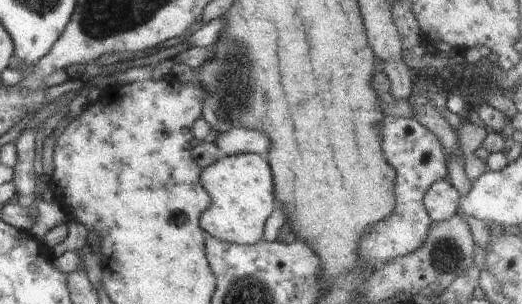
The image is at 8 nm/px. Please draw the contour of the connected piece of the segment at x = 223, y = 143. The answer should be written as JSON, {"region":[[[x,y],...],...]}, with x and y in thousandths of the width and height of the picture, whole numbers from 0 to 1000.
{"region":[[[443,418],[423,441],[408,441],[404,457],[429,513],[481,503],[508,516],[521,477],[504,434],[462,418]]]}

